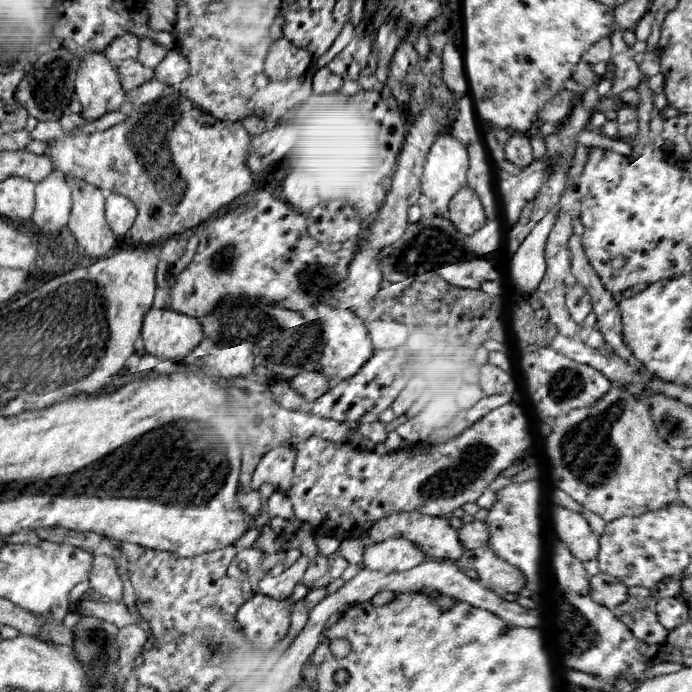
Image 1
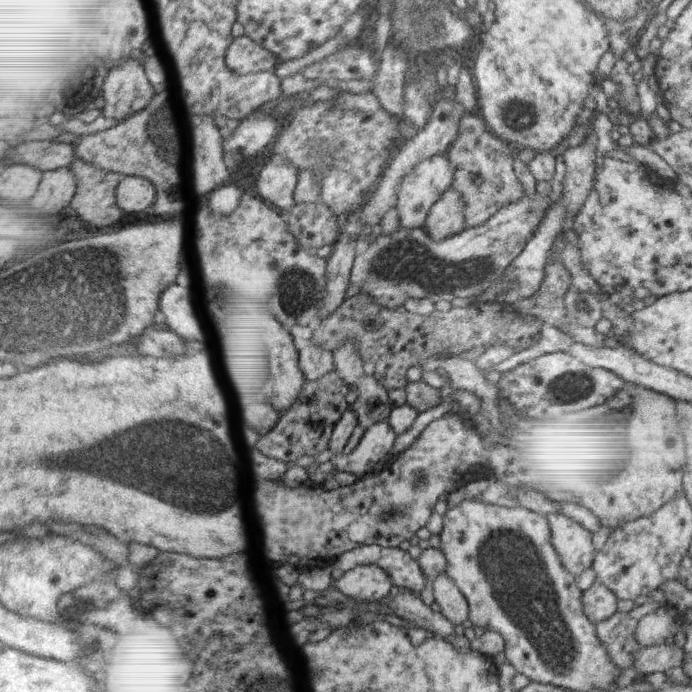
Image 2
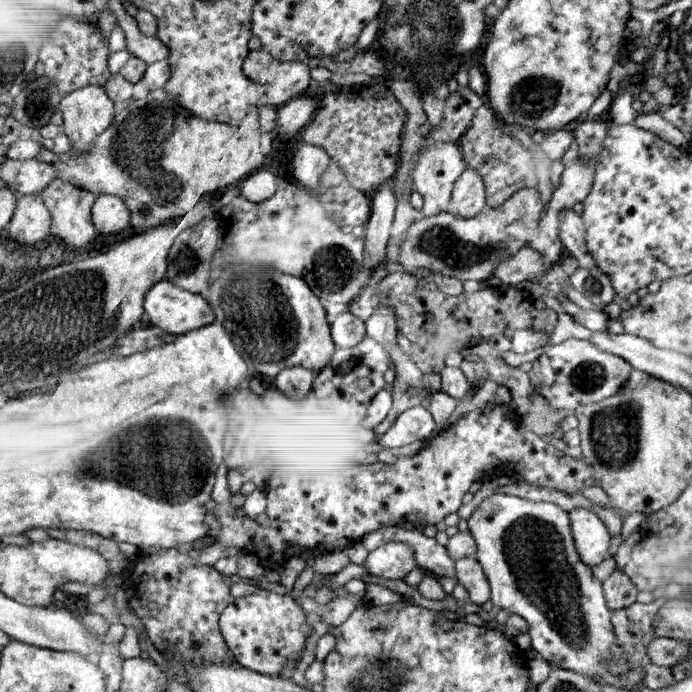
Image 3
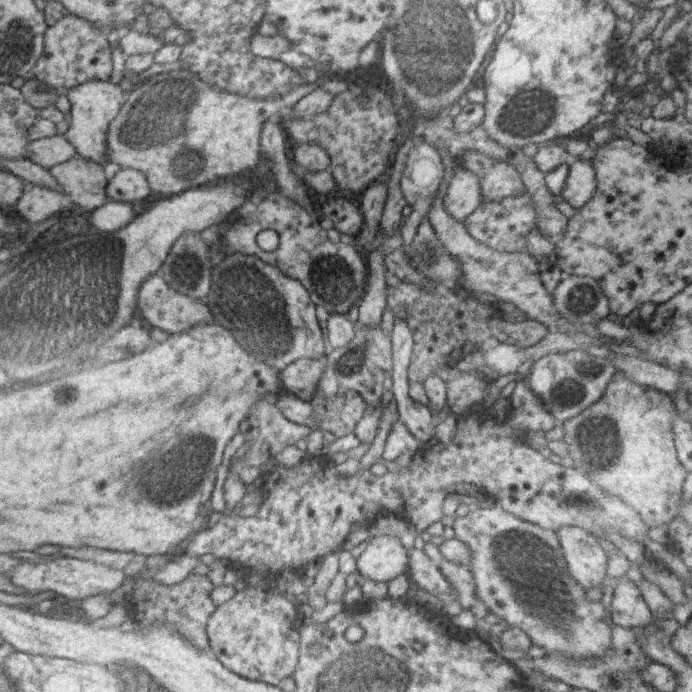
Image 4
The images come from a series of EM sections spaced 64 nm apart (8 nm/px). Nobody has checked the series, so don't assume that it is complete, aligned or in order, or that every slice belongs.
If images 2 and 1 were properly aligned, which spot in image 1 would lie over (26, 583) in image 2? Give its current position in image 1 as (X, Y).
(32, 582)

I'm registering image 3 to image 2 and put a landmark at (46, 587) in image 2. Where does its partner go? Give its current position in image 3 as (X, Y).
(46, 579)

